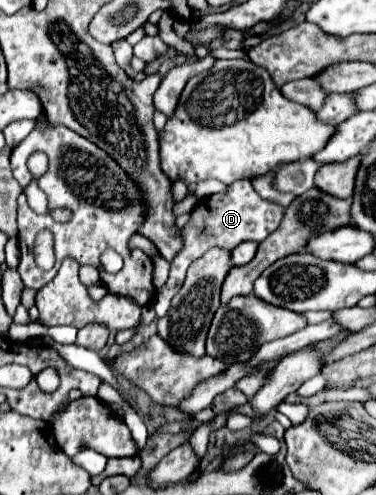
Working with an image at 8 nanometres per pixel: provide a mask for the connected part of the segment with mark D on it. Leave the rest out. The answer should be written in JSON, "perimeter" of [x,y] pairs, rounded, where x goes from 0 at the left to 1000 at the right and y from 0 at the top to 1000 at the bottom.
{"perimeter":[[[630,364],[630,368],[609,372],[598,388],[551,396],[551,400],[535,400],[524,408],[524,416],[513,420],[503,448],[481,461],[487,501],[455,525],[449,566],[418,590],[418,602],[407,610],[407,622],[418,630],[418,642],[434,642],[444,634],[449,614],[455,614],[455,602],[476,590],[481,570],[492,566],[492,549],[497,549],[503,533],[513,525],[524,525],[529,517],[540,517],[561,501],[561,493],[572,493],[577,501],[598,501],[604,509],[614,509],[641,485],[694,489],[699,481],[710,481],[742,457],[747,440],[753,440],[753,416],[737,416],[726,408],[705,408],[673,384],[673,376],[668,376],[662,364]]]}

